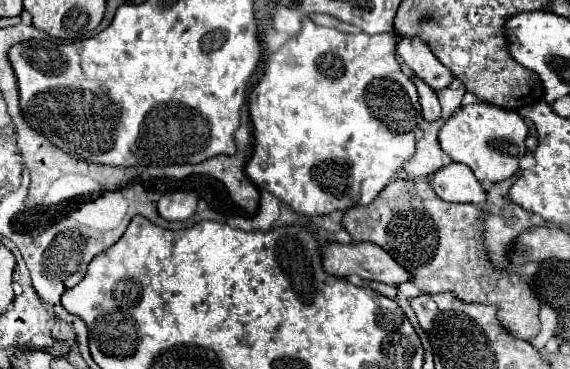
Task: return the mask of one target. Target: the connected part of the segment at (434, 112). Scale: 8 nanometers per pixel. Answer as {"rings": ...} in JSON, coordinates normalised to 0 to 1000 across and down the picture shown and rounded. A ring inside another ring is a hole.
{"rings":[[[723,203],[723,220],[733,236],[733,257],[737,257],[737,285],[740,285],[740,301],[744,301],[744,322],[747,328],[772,322],[772,279],[768,279],[765,252],[740,214],[733,214],[730,203]]]}

